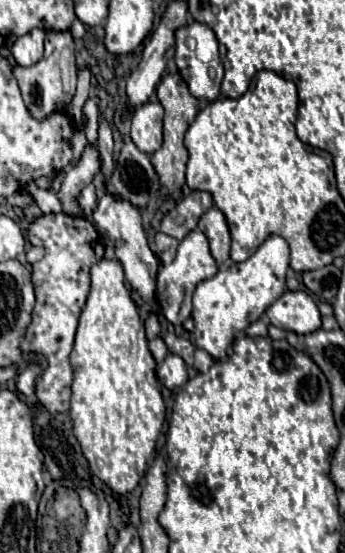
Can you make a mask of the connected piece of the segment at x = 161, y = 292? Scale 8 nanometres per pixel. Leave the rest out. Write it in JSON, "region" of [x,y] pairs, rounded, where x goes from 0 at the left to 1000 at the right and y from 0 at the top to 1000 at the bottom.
{"region":[[[574,414],[551,418],[516,447],[516,461],[499,472],[499,479],[487,479],[481,486],[464,490],[458,497],[458,519],[452,519],[452,544],[470,559],[470,570],[499,584],[499,588],[528,588],[551,566],[557,566],[557,533],[562,523],[580,508],[609,505],[632,494],[632,479],[620,472],[620,465],[609,461],[609,447],[603,447],[603,432],[591,429],[591,421],[580,421]]]}

